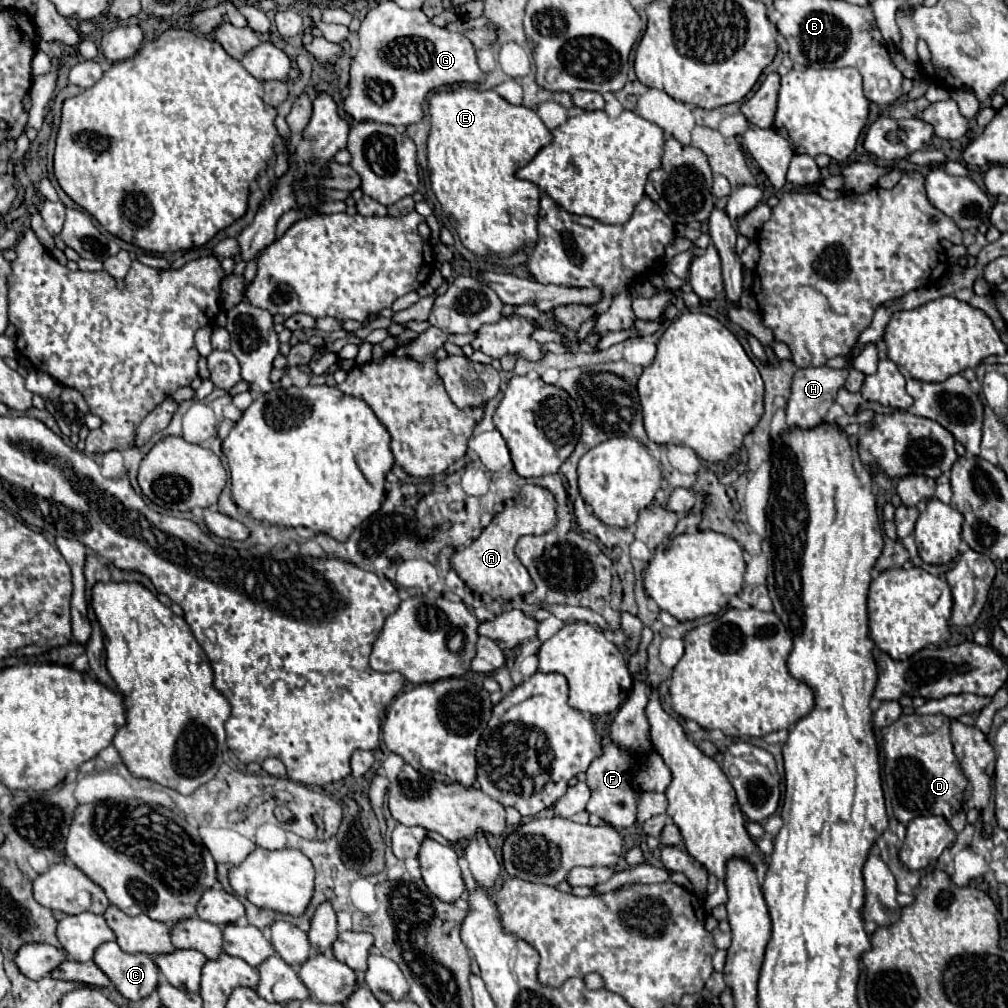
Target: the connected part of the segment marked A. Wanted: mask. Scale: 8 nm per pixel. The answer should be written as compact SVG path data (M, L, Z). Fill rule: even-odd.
M525 485L519 491L519 497L511 505L507 505L501 513L497 513L493 521L481 531L481 535L469 547L461 547L453 553L451 557L453 569L475 593L489 593L493 599L511 601L517 595L531 593L535 583L531 581L521 561L515 557L513 547L517 539L523 535L543 535L551 531L557 523L555 507L557 503L551 491L537 485Z

